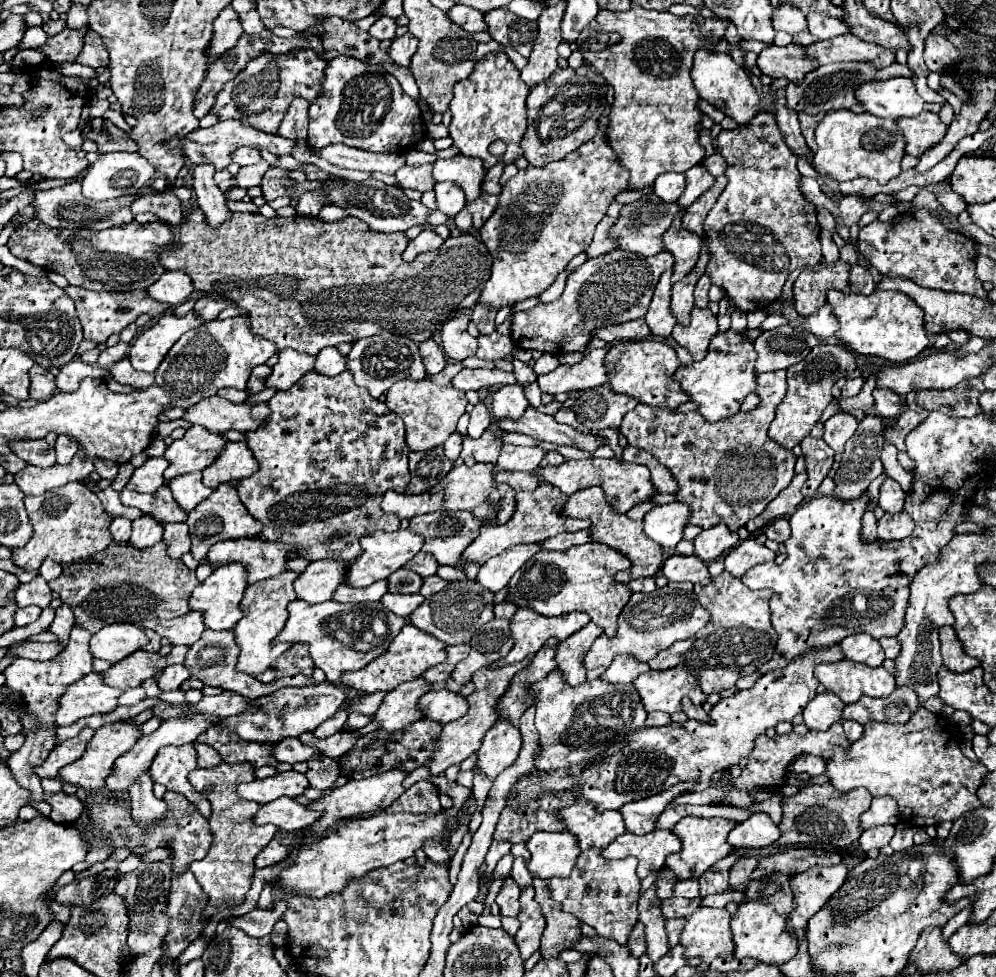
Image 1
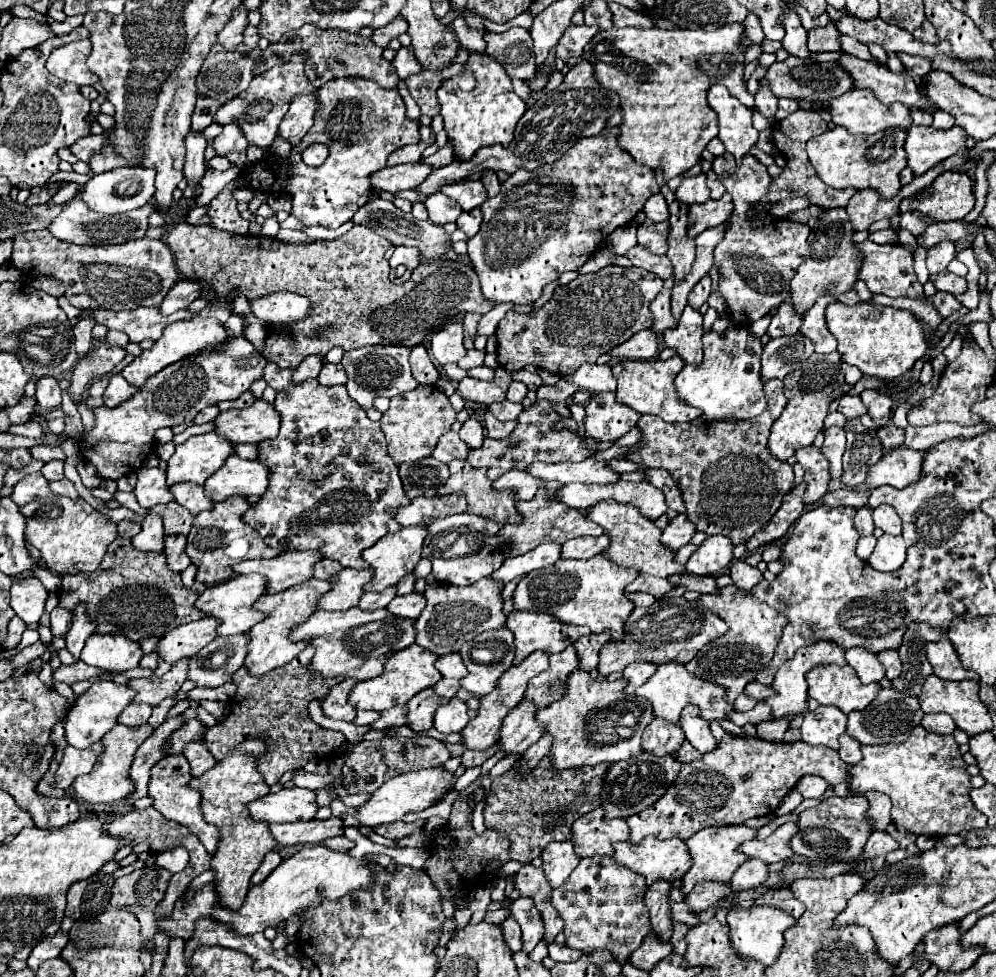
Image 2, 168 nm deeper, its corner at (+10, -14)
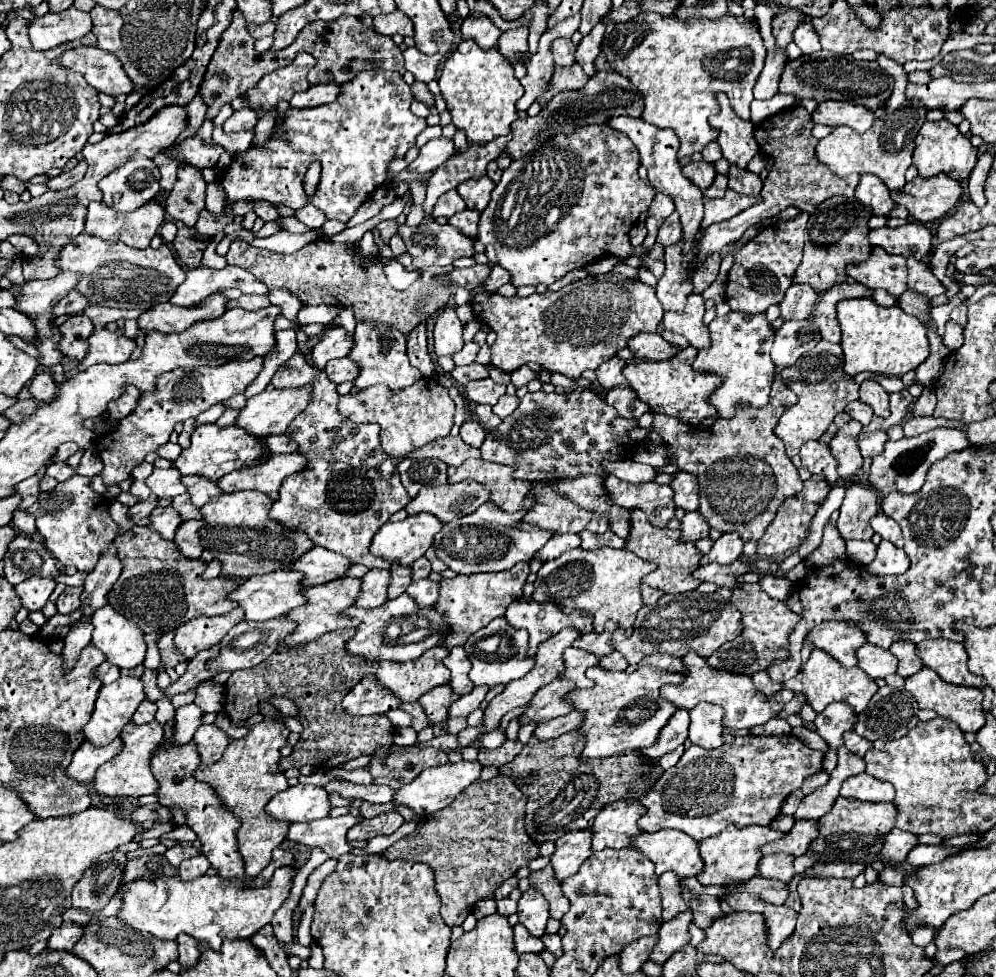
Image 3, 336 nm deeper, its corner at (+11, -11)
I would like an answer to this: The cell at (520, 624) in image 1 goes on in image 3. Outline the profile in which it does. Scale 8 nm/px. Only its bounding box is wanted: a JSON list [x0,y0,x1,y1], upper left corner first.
[505,602,593,656]

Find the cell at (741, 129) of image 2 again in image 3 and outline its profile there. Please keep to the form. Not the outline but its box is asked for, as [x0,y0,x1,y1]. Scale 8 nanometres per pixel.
[709,94,759,168]

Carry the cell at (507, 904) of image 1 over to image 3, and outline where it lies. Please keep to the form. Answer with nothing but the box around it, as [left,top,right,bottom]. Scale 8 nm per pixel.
[513,924,545,954]

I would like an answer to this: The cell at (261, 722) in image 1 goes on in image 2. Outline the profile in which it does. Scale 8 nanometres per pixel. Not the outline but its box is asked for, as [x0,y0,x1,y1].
[320,679,356,721]

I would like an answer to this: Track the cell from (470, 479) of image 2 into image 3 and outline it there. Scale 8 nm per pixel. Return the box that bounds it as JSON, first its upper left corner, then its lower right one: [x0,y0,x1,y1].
[449,460,531,512]

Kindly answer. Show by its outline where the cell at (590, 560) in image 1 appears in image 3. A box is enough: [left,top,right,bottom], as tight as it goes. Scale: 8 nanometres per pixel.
[533,548,657,634]

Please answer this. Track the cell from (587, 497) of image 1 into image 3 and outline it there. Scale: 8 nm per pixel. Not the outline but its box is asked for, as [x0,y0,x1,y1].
[625,510,701,594]

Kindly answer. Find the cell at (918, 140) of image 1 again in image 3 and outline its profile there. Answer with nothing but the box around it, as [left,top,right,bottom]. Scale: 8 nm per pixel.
[913,118,979,182]

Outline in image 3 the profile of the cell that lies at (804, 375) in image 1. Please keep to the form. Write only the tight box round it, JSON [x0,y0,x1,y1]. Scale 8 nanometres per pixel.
[775,340,859,458]

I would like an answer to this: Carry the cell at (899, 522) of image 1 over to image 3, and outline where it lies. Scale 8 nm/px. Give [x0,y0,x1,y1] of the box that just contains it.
[869,540,909,576]

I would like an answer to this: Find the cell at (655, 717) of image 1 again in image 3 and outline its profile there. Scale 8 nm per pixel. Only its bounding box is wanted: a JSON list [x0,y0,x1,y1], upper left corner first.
[641,710,689,760]

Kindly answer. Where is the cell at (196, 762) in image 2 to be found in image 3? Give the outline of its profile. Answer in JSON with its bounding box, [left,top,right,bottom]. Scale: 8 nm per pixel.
[193,724,229,764]

